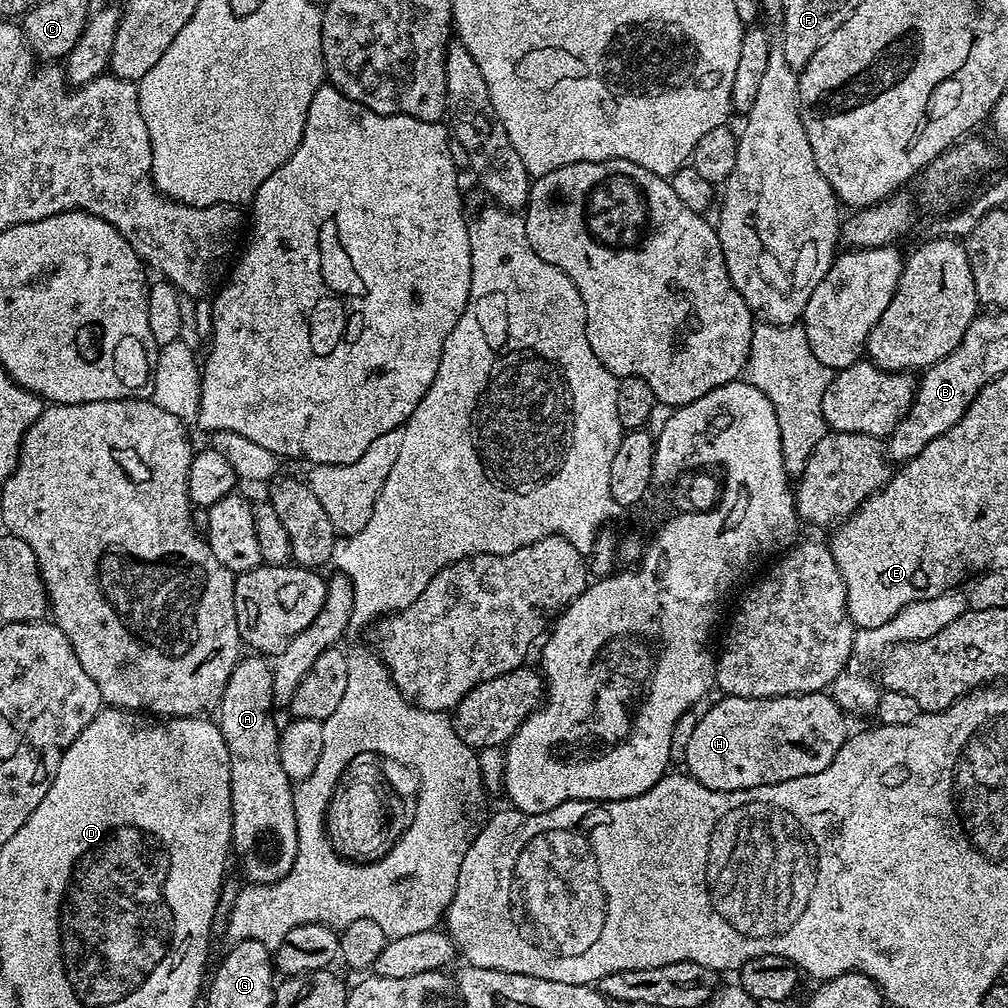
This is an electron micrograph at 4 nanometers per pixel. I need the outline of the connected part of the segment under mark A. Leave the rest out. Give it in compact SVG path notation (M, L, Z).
M260 654L245 655L234 666L218 705L218 729L230 762L232 846L248 884L273 884L294 866L298 828L294 818L293 781L286 778L278 758L280 728L272 717L272 669Z

